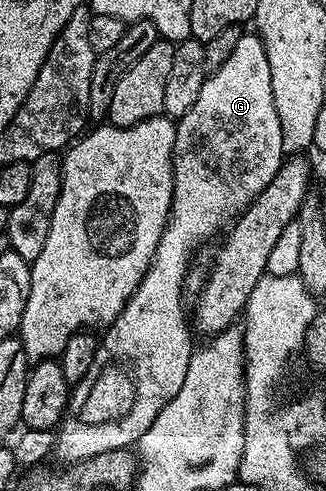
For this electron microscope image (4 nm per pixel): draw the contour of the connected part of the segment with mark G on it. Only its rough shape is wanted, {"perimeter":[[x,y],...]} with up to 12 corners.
{"perimeter":[[243,32],[177,119],[170,221],[53,457],[133,447],[192,353],[190,261],[283,161]]}

